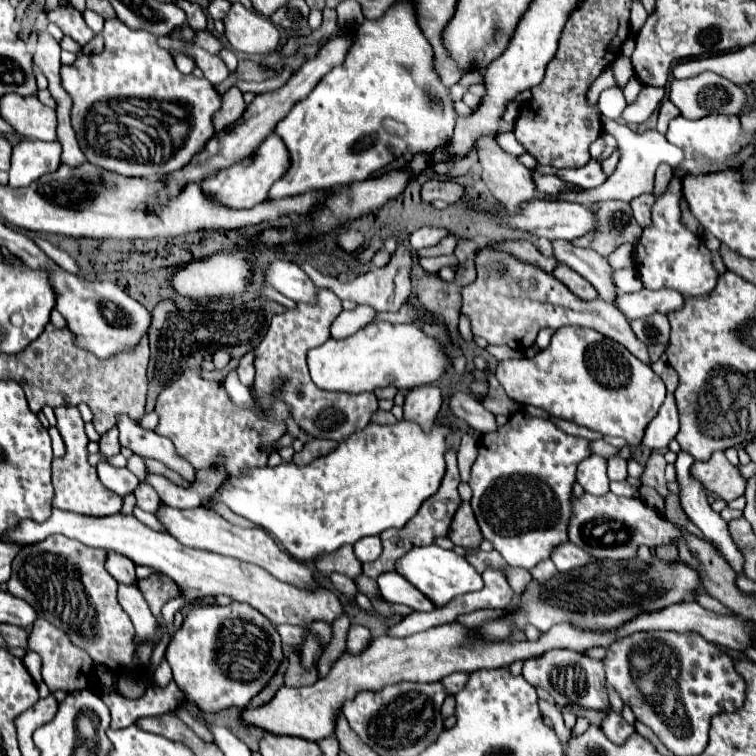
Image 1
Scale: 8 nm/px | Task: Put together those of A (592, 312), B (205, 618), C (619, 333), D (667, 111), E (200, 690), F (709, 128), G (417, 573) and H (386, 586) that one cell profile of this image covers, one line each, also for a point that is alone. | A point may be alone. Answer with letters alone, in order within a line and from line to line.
A C
B E
D
F
G
H

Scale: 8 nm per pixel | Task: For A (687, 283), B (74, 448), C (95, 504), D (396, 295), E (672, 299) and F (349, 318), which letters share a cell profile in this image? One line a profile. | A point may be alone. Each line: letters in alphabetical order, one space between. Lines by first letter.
A
B C
D
E
F

